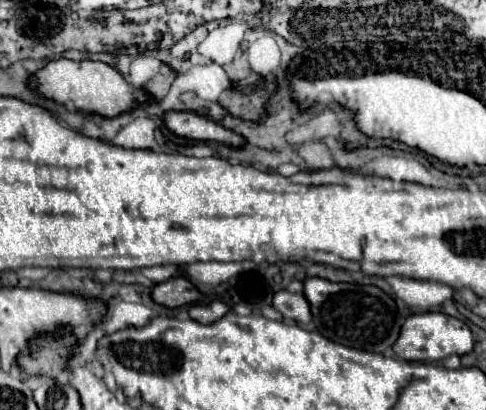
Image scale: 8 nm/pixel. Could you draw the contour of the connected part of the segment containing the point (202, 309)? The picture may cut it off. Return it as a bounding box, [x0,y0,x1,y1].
[188,299,230,325]

